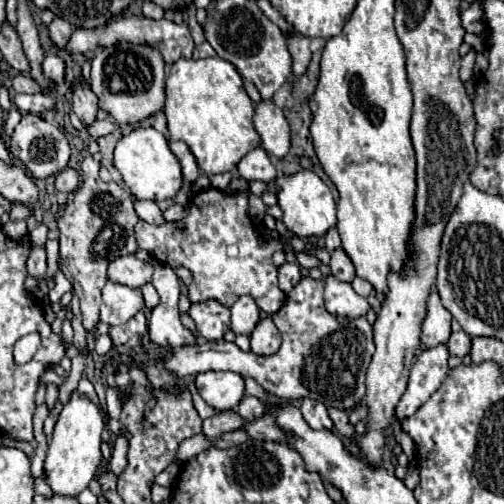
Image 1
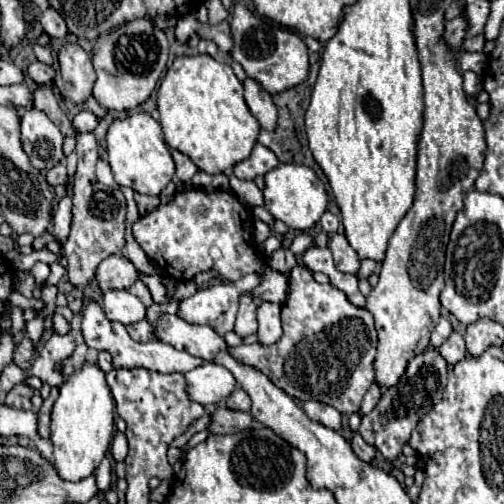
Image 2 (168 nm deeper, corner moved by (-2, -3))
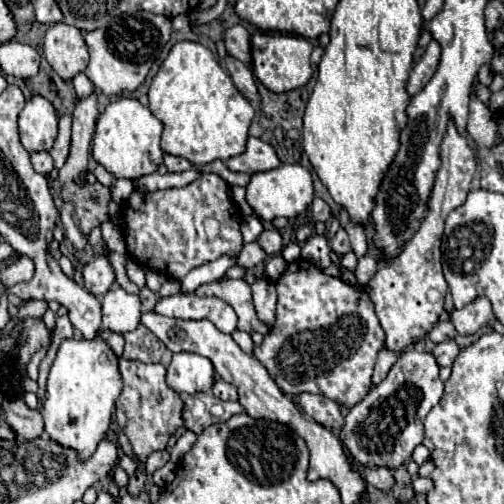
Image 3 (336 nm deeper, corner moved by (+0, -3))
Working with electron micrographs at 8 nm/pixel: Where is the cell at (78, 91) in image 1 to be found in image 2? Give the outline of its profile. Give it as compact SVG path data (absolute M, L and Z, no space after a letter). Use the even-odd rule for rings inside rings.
M66 44L58 56L60 74L66 84L66 98L74 104L86 104L94 88L94 68L90 54L78 44Z

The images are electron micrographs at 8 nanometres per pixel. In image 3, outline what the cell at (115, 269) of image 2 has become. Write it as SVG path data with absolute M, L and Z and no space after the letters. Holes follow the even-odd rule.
M96 256L82 268L82 278L84 278L84 288L92 292L94 296L102 296L110 290L114 284L116 276L110 266L110 262L104 256Z

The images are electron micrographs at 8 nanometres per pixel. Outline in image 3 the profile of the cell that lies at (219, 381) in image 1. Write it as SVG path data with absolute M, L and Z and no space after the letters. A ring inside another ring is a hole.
M178 352L172 354L172 362L166 368L166 384L178 394L194 394L198 390L210 390L214 374L214 366L208 358Z

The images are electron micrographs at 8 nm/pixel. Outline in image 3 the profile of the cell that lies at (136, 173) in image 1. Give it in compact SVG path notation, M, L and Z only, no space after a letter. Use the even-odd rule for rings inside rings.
M120 96L98 114L92 138L92 156L116 178L138 180L146 174L154 174L156 168L162 164L160 136L162 136L162 122L136 98Z

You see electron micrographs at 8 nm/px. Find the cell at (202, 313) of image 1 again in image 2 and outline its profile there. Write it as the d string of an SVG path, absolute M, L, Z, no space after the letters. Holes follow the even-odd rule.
M248 274L232 284L216 284L198 290L194 296L180 302L178 316L190 324L204 324L218 334L226 334L234 328L240 296L254 290L258 282L258 274Z

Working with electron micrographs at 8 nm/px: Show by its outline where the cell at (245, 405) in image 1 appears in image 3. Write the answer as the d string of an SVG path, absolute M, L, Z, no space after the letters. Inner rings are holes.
M218 376L214 378L214 384L212 384L212 394L220 400L238 400L238 392L232 384L224 382L224 380L218 380Z

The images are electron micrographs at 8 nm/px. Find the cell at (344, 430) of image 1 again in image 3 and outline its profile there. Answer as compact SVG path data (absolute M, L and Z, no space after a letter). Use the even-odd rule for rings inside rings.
M366 468L362 470L362 478L368 486L374 486L382 492L388 492L394 488L394 476L388 468Z

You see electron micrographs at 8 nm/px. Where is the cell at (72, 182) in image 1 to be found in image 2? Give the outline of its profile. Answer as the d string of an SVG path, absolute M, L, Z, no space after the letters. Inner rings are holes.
M60 162L60 164L56 164L54 168L50 168L50 170L46 172L46 180L48 180L48 184L50 184L50 186L64 186L64 184L66 184L66 180L68 180L66 164L64 164L64 162Z

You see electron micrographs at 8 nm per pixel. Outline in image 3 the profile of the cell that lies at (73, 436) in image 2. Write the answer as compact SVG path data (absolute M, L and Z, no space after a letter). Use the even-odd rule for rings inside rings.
M96 334L92 340L64 340L58 348L46 382L46 398L42 410L46 432L58 444L74 448L84 458L90 456L108 432L114 402L120 396L120 390L122 378L118 372L118 356L104 342L102 334Z

